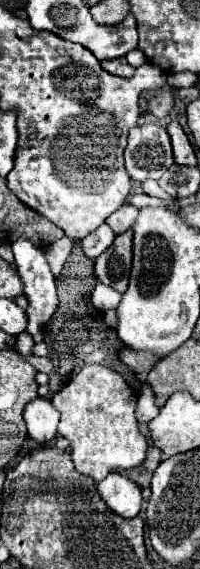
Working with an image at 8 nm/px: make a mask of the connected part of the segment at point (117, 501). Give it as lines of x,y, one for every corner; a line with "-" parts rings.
112,472
98,482
98,496
102,496
102,502
122,518
138,516
142,506
140,488
118,472

